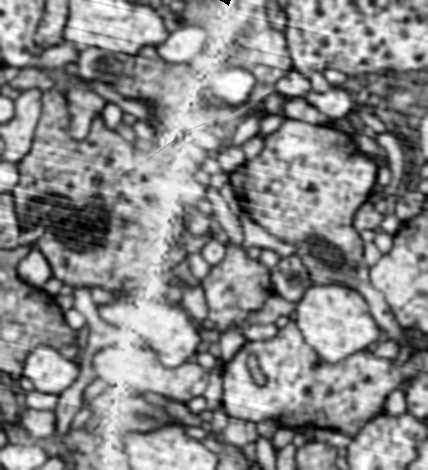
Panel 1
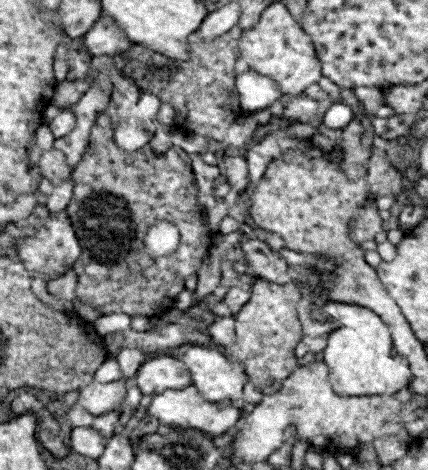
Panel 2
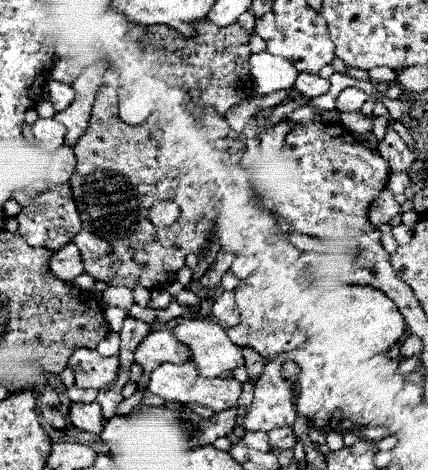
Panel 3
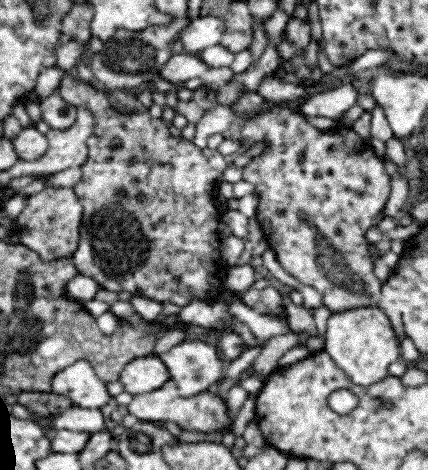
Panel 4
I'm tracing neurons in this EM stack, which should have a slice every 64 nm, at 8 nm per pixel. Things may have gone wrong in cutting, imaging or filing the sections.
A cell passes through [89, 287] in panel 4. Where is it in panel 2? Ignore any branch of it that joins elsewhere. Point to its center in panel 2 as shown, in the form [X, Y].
[64, 289]

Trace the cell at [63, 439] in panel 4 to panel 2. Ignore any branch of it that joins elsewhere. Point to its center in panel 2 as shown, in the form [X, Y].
[88, 442]

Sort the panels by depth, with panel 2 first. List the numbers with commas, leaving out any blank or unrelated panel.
2, 3, 1, 4

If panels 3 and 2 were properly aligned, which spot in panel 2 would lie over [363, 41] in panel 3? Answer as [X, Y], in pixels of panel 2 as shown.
[349, 58]

